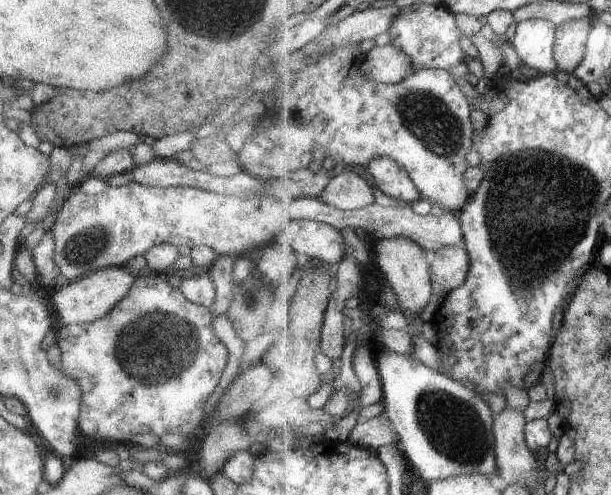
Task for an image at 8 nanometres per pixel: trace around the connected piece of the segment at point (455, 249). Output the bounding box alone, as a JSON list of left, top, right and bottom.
[420,245,470,322]

